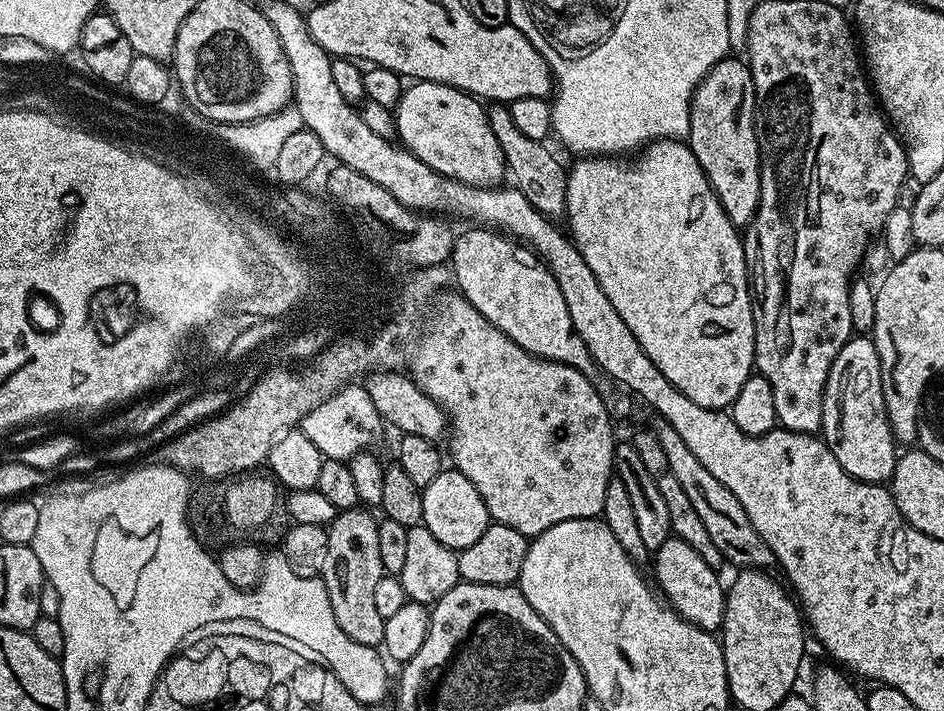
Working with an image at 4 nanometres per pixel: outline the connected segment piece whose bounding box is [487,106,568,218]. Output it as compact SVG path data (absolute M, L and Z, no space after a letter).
M492 106L487 109L490 130L494 130L494 138L498 138L498 146L504 155L507 175L512 176L511 183L522 193L542 215L549 218L563 217L566 206L566 182L568 174L565 165L556 161L556 156L547 147L547 143L526 138L526 134L514 126L514 118L510 118L507 107Z

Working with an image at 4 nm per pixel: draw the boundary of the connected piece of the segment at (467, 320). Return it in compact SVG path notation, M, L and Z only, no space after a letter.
M453 294L444 304L444 317L440 320L440 325L436 328L436 336L428 336L419 341L415 347L414 358L411 361L410 371L411 379L416 381L416 385L440 407L440 411L446 417L446 424L450 431L447 433L448 448L452 451L452 460L455 471L466 474L470 482L474 482L474 490L482 494L482 502L486 502L486 510L489 517L495 523L505 524L518 534L535 538L550 526L558 522L567 520L590 520L599 517L604 510L606 502L606 486L609 480L614 476L614 457L616 455L617 437L612 437L613 417L610 415L607 404L604 403L604 397L596 393L596 387L590 383L578 370L574 370L568 364L559 364L553 360L543 360L518 346L498 326L494 326L470 302L459 294Z

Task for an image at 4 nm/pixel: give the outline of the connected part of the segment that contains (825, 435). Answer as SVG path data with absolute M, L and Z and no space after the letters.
M853 335L846 346L838 350L838 358L834 358L830 366L822 398L820 432L830 454L838 458L838 466L842 466L848 476L868 484L891 481L898 459L898 445L892 438L884 405L878 350L867 335Z

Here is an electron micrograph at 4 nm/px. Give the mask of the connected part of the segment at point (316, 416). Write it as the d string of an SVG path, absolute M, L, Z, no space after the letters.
M353 382L342 390L338 390L338 394L326 398L326 402L322 402L322 406L314 406L314 410L310 410L310 414L306 414L306 418L300 420L298 428L299 431L306 434L306 438L310 438L310 442L314 442L314 446L318 446L318 450L326 460L347 462L354 455L367 453L372 448L371 444L379 438L380 431L385 431L386 425L381 420L378 410L374 410L374 402L370 402L367 387L363 383Z

